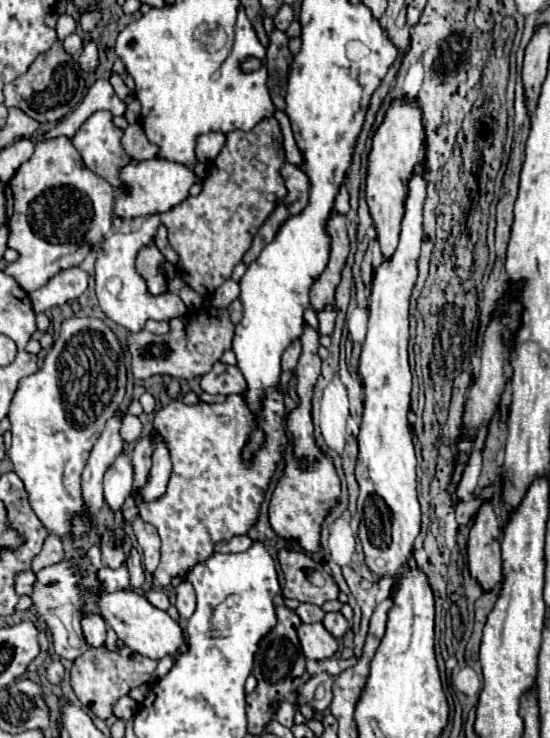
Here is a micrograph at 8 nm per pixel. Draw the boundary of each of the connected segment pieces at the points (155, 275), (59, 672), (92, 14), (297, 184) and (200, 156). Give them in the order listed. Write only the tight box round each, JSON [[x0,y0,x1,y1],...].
[[136,242,168,294],[48,660,64,684],[80,10,102,32],[280,164,310,214],[196,132,226,164]]

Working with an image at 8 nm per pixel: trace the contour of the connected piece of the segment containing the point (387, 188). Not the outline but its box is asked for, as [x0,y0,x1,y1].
[366,100,424,258]

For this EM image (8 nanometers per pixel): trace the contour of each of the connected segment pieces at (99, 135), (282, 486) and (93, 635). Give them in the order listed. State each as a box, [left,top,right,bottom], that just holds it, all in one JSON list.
[[72,112,132,182],[268,328,340,552],[80,612,106,648]]

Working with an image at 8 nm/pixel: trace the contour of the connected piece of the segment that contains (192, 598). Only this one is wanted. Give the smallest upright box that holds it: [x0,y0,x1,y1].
[176,580,196,618]

